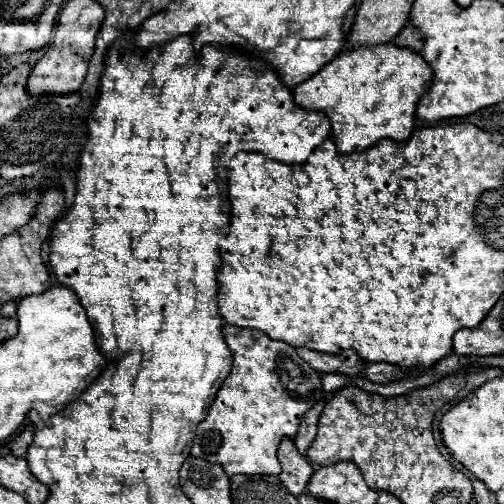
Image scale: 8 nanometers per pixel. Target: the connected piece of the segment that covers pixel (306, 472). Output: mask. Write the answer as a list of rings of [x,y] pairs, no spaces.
[[[284,440],[280,450],[278,450],[278,460],[282,466],[280,472],[280,482],[286,486],[286,490],[294,496],[300,496],[306,492],[306,484],[312,476],[312,466],[308,464],[308,460],[296,450],[292,440]]]

